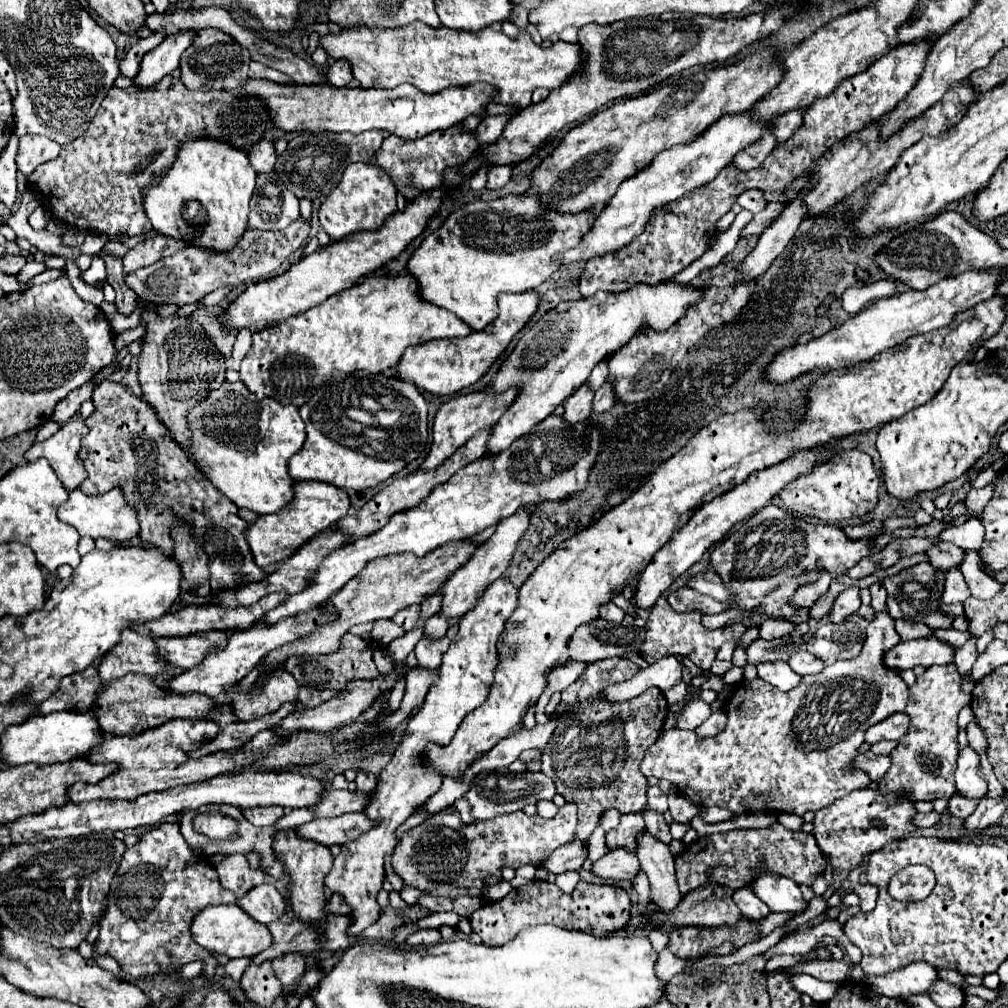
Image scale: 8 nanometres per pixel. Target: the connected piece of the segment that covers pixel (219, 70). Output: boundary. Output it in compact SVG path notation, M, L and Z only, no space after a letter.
M202 29L196 33L192 45L180 59L180 79L188 89L214 91L214 89L236 89L248 81L248 51L238 45L230 35L220 29Z

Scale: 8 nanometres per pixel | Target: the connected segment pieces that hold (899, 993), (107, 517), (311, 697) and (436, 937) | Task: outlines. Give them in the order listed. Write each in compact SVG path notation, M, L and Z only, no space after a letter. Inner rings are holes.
M922 961L904 965L896 973L886 973L882 977L866 977L866 983L876 993L888 995L898 1001L908 1001L910 995L926 993L928 987L938 979L938 973L932 965Z
M120 487L110 489L106 493L100 495L86 495L80 489L70 491L66 503L62 503L58 507L58 519L76 527L76 531L80 535L88 535L92 539L104 537L110 539L112 543L124 543L130 541L132 537L138 535L138 509L134 509L134 505L128 505L124 499L124 491Z
M302 687L298 701L302 701L302 707L314 707L320 705L322 701L328 701L328 697L336 695L334 689L310 689L310 687Z
M418 929L406 939L406 945L408 947L430 947L430 945L436 945L438 941L442 941L438 929Z

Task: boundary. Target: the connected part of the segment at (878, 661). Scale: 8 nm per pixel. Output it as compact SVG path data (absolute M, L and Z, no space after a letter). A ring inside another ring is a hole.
M888 611L874 613L874 621L870 621L870 625L868 625L868 637L866 637L864 647L862 647L862 653L860 653L858 657L854 657L854 659L850 659L850 661L836 661L834 665L826 667L826 669L824 669L822 673L818 673L818 675L804 675L802 681L800 681L800 685L794 687L794 689L790 689L790 691L786 691L786 693L774 689L772 685L766 685L766 681L762 681L760 677L756 677L756 679L752 679L752 681L742 681L740 685L736 685L736 687L732 689L732 695L728 697L730 705L726 705L726 709L724 709L724 713L726 713L726 717L728 717L728 723L726 723L726 727L724 727L722 733L718 733L718 735L714 735L714 737L698 737L694 731L680 731L680 729L668 729L668 731L664 731L664 733L658 737L658 741L654 741L654 745L650 745L650 749L646 751L646 757L644 757L644 761L642 761L642 773L644 773L646 777L668 779L670 783L674 783L674 785L680 789L682 795L686 795L690 801L694 801L694 803L696 803L698 807L702 807L702 809L708 809L708 807L726 807L726 809L730 809L730 811L734 811L734 813L738 813L738 815L740 815L740 813L748 813L748 811L772 811L772 813L780 813L780 811L782 811L782 813L804 815L806 811L818 811L818 809L830 805L832 801L848 795L850 791L866 789L866 787L870 785L870 779L866 777L866 773L862 773L862 771L850 771L850 769L848 769L848 767L852 765L854 757L858 755L858 747L864 743L864 733L866 733L868 727L884 721L886 717L890 717L890 715L894 715L894 713L900 713L900 711L906 707L906 703L908 703L908 687L904 685L900 673L888 671L886 665L882 663L884 653L886 653L888 649L892 649L894 645L898 645L898 643L900 643L900 637L898 637L898 633L896 633L896 629L894 629L894 619L890 617L890 613L888 613ZM810 729L816 729L816 749L814 749L814 743L808 743L808 739L806 739L806 737L810 735L810 733L808 733Z

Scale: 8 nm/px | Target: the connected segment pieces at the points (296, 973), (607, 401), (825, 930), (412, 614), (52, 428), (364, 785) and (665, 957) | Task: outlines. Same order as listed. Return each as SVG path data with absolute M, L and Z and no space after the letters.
M286 953L282 957L276 957L272 961L272 967L274 967L274 973L276 977L282 981L284 987L292 985L298 977L304 975L306 971L306 959L302 953Z
M604 383L594 395L594 413L604 413L616 403L616 393L612 383Z
M838 919L822 921L822 923L818 923L814 927L806 927L806 929L796 929L794 933L786 935L776 947L768 949L764 953L764 957L768 961L774 955L808 955L822 941L824 935L830 935L830 937L836 937L836 939L840 939L844 935Z
M412 605L412 607L404 609L402 613L396 613L396 615L392 617L392 621L394 621L396 625L400 625L404 631L410 631L410 629L414 627L416 619L418 619L418 613L420 613L420 605Z
M48 420L44 425L41 425L38 428L37 436L35 442L42 442L54 435L59 429L61 425L52 421Z
M358 771L358 775L356 775L356 779L354 779L354 783L356 783L356 787L360 789L360 791L370 791L370 789L374 789L376 787L376 775L372 775L372 773L368 773L368 771Z
M666 949L666 951L660 951L660 953L658 953L656 973L658 973L658 977L662 977L662 979L668 983L676 973L680 973L684 967L688 967L688 965L692 965L692 963L696 963L696 961L698 961L698 959L694 959L694 961L678 959L678 957L674 957L674 955Z

